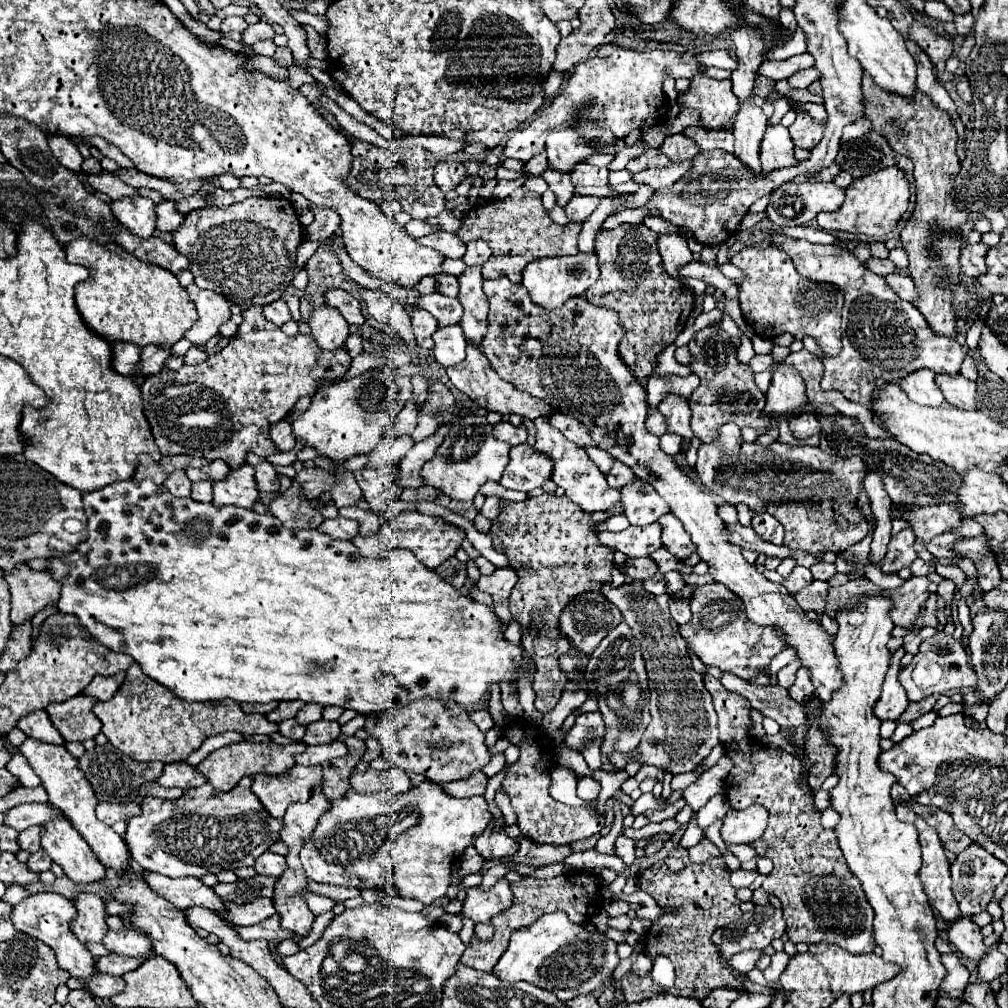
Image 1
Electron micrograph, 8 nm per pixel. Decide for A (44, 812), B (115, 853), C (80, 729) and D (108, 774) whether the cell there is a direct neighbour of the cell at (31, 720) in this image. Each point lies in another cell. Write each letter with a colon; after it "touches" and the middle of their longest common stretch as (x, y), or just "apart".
A: apart
B: touches (45, 741)
C: touches (55, 725)
D: apart

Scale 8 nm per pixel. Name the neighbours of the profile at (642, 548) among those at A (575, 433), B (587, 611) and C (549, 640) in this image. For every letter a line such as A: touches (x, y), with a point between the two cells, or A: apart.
A: apart
B: apart
C: touches (603, 544)

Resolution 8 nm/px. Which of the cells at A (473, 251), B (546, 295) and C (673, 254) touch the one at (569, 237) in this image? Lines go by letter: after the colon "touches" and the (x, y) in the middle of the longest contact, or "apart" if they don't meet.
A: touches (487, 245)
B: touches (542, 257)
C: apart

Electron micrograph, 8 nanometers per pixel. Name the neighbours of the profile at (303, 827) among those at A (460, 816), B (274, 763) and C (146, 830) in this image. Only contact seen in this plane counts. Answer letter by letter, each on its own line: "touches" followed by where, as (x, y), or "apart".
A: touches (315, 825)
B: apart
C: touches (281, 827)

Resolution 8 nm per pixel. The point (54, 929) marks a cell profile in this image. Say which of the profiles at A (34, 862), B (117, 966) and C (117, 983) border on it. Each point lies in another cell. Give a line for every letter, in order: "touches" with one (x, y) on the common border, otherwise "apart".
A: apart
B: touches (94, 965)
C: touches (88, 979)

